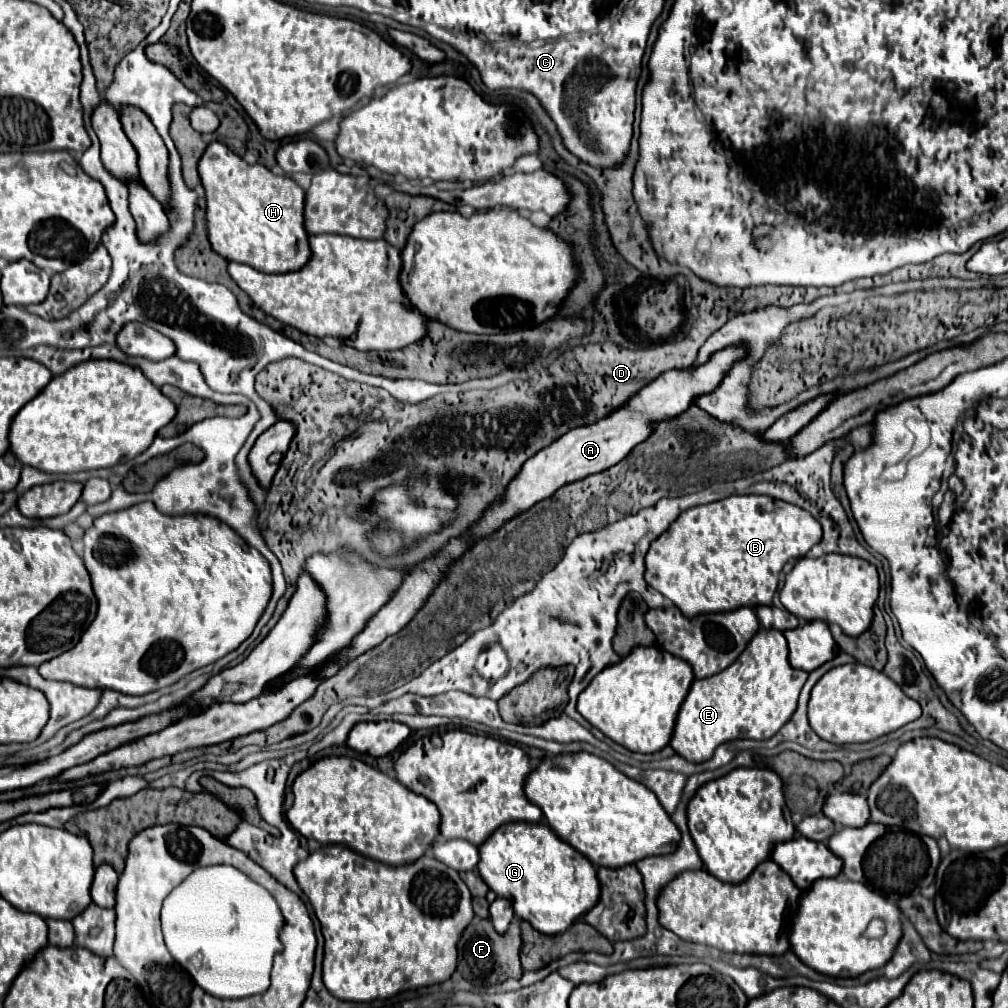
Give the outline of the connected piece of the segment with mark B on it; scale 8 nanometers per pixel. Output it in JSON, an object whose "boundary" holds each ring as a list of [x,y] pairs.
{"boundary":[[[732,495],[722,501],[698,505],[678,515],[676,523],[652,541],[646,555],[646,583],[670,599],[686,617],[724,613],[738,607],[770,605],[786,561],[804,557],[822,537],[822,527],[808,511],[762,495]]]}

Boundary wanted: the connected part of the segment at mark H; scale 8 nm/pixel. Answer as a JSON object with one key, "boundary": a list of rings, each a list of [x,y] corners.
{"boundary":[[[222,143],[208,145],[198,173],[206,189],[208,239],[214,251],[262,273],[292,273],[308,263],[312,251],[304,229],[306,191],[292,177],[274,175],[264,165],[248,165]]]}

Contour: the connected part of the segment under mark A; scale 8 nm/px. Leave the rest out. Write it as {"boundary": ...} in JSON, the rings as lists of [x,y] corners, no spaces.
{"boundary":[[[726,347],[718,351],[706,365],[702,367],[690,367],[688,371],[668,371],[648,383],[644,389],[640,389],[632,401],[626,403],[626,407],[614,411],[606,419],[600,419],[598,423],[576,427],[574,431],[568,431],[568,435],[562,435],[556,439],[556,443],[544,447],[534,457],[530,457],[522,471],[510,481],[506,487],[506,495],[502,503],[496,503],[484,513],[484,519],[472,529],[474,535],[488,535],[488,531],[494,531],[504,521],[512,519],[520,511],[526,511],[540,499],[546,499],[552,495],[552,491],[560,489],[566,483],[584,479],[592,473],[600,473],[612,465],[616,465],[620,459],[624,459],[632,447],[642,443],[650,431],[652,423],[658,419],[670,419],[672,415],[680,415],[680,411],[686,411],[690,403],[696,399],[696,395],[708,393],[716,389],[716,383],[722,381],[724,373],[732,367],[732,363],[740,357],[744,357],[744,347]]]}

